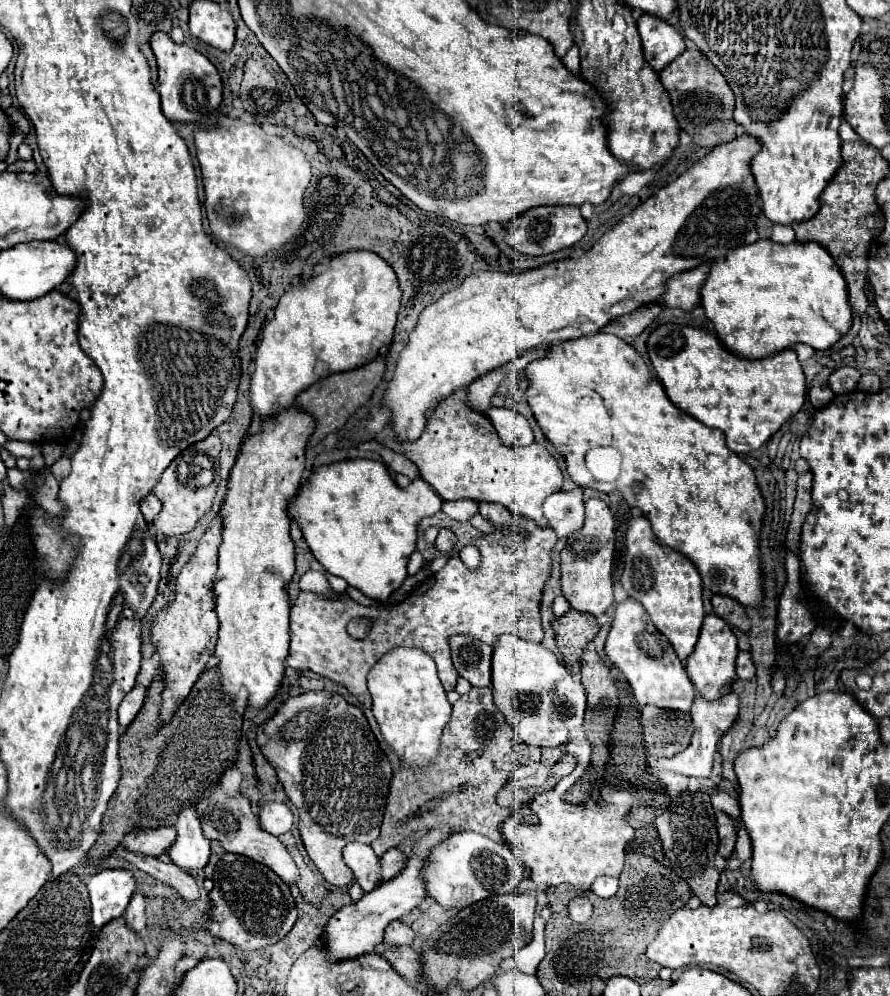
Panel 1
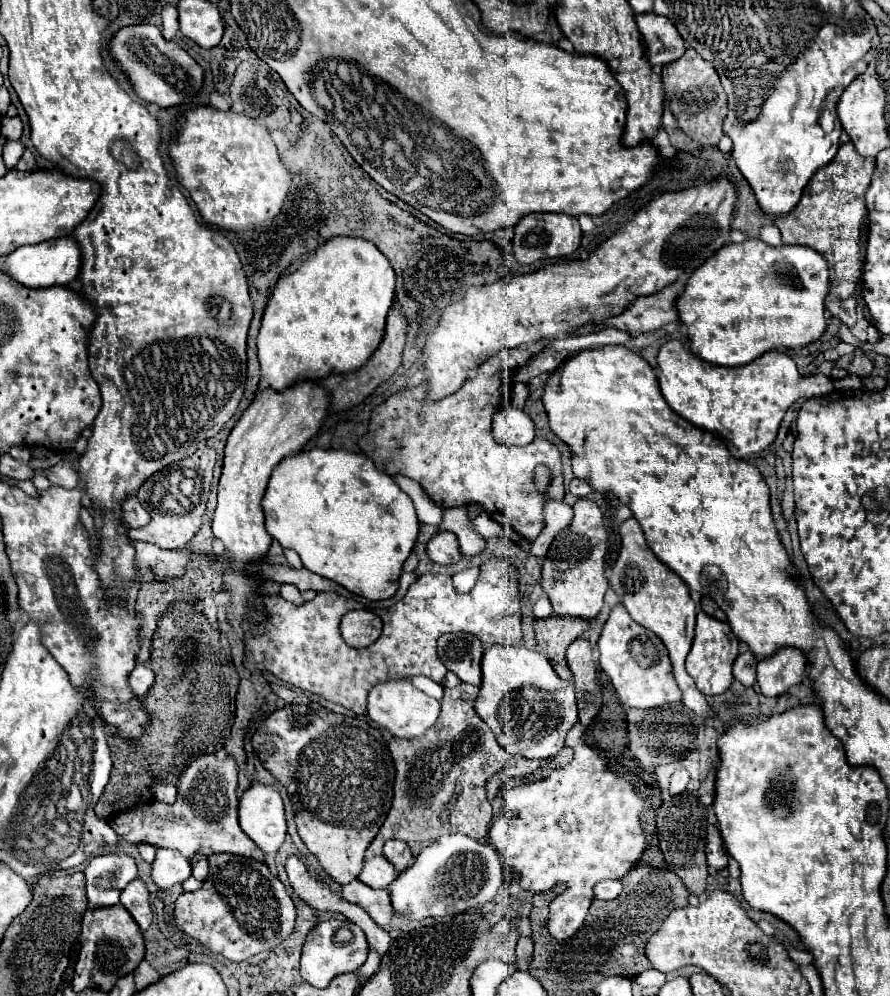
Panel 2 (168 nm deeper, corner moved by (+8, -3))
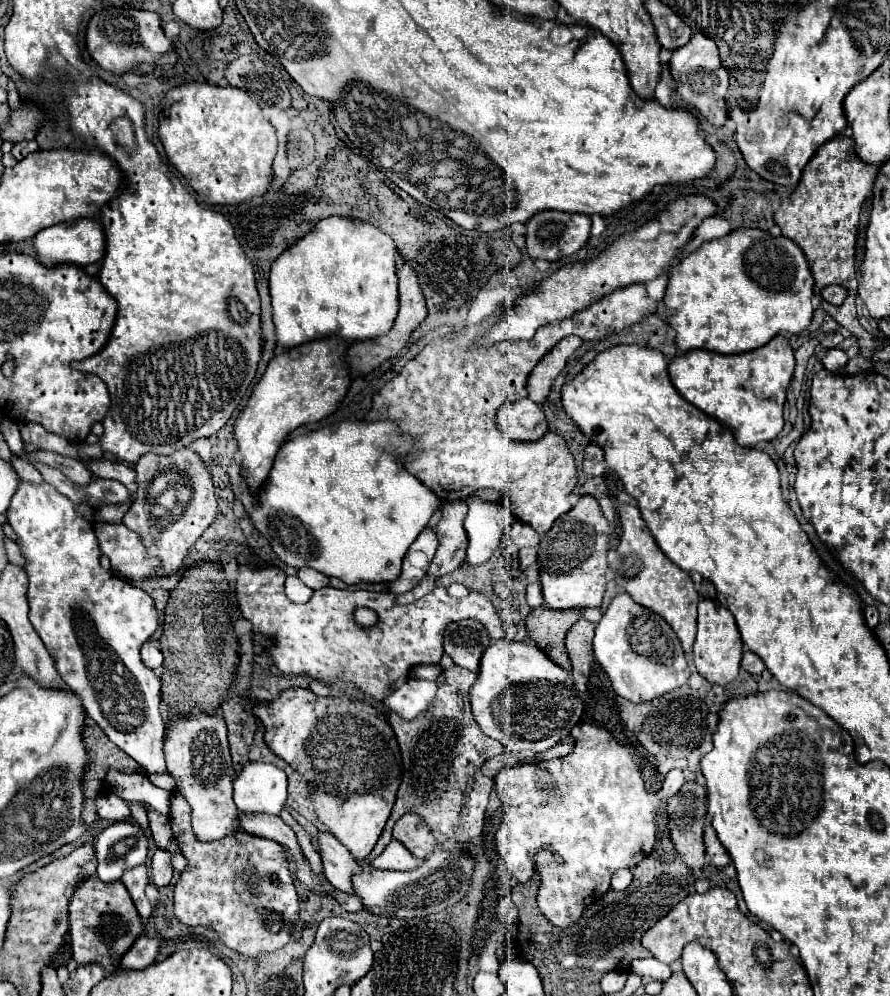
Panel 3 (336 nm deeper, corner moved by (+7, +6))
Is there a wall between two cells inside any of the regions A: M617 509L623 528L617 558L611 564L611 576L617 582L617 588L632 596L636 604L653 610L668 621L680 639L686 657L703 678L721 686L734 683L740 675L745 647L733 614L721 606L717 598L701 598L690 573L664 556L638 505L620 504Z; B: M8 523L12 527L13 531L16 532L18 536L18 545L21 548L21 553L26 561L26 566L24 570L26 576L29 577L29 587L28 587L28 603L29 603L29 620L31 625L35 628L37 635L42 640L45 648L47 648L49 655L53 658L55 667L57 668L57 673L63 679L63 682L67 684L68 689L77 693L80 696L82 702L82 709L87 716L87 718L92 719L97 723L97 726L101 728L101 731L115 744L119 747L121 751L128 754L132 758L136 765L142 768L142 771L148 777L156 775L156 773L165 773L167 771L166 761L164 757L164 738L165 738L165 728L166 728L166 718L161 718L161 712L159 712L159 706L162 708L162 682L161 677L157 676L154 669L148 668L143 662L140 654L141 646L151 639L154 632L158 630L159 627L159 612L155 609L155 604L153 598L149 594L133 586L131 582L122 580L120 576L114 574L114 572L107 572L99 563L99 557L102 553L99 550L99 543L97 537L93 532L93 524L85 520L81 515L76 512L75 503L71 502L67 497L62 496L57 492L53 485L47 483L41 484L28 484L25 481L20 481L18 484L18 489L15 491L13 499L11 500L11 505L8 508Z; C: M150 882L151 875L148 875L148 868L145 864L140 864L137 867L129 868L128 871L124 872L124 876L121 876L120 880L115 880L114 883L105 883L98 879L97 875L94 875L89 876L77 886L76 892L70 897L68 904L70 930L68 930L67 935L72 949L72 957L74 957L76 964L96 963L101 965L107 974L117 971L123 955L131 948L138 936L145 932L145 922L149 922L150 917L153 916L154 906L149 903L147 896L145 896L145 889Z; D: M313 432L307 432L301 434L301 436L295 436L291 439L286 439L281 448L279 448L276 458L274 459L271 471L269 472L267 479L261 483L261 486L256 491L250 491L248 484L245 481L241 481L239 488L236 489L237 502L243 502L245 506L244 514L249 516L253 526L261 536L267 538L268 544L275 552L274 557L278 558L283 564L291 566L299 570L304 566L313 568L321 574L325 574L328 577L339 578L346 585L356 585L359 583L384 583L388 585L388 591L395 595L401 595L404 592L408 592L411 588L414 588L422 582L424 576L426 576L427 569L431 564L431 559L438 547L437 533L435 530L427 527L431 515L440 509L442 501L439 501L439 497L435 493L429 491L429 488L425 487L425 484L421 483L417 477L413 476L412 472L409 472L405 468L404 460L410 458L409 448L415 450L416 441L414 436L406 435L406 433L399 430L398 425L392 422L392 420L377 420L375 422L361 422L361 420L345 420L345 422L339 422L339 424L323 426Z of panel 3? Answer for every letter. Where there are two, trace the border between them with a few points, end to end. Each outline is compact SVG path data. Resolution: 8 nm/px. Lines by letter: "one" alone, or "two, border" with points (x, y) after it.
A: two, border (701, 598), (697, 602), (697, 619), (694, 641), (691, 646), (691, 659)
B: one
C: two, border (120, 879), (120, 882), (130, 895), (138, 916), (144, 922)
D: two, border (426, 526), (404, 553), (401, 560), (400, 574), (387, 584)

